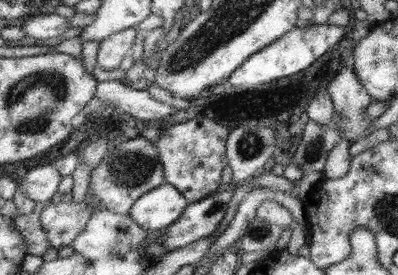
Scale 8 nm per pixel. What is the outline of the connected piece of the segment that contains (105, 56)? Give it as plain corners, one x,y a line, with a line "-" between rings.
128,28
119,33
112,33
108,39
101,41
98,46
97,64
104,71
113,71
120,68
121,62
130,54
139,30

